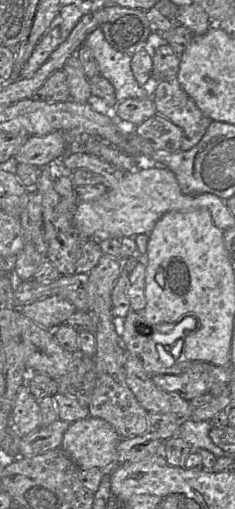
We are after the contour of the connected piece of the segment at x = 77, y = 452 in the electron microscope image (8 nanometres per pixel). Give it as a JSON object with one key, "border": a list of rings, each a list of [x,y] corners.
{"border":[[[88,416],[70,424],[64,433],[60,448],[81,470],[99,468],[103,472],[104,468],[116,463],[117,446],[121,439],[114,427],[106,420]]]}

